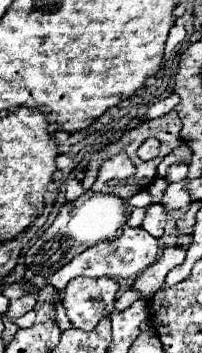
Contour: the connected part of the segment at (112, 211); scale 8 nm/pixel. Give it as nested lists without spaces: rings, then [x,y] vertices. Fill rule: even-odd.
[[[143,189],[131,199],[121,199],[115,195],[105,195],[105,193],[95,193],[95,191],[85,191],[85,195],[77,197],[75,201],[69,201],[61,207],[57,219],[53,221],[51,227],[45,229],[45,233],[35,239],[35,243],[29,247],[25,255],[25,263],[29,271],[35,275],[49,277],[55,273],[59,267],[63,267],[67,261],[71,261],[75,255],[83,253],[83,249],[89,249],[91,245],[97,245],[101,241],[113,241],[117,239],[135,207],[147,207],[151,203],[151,195]]]

